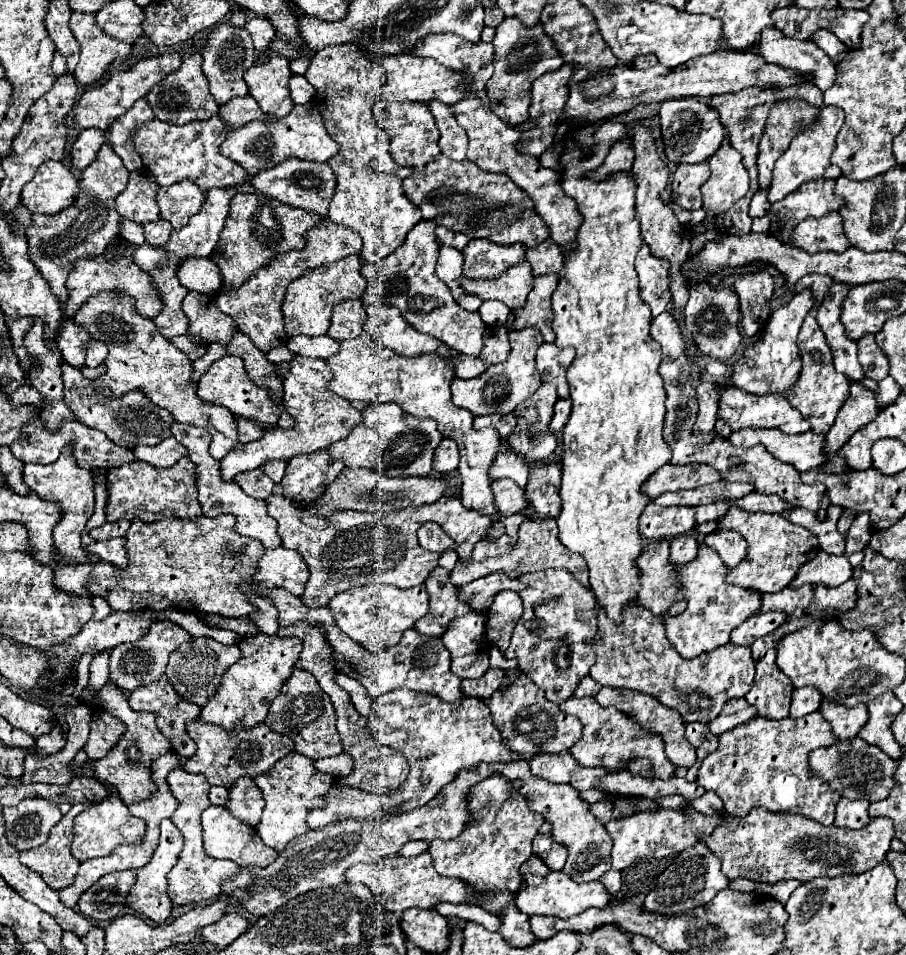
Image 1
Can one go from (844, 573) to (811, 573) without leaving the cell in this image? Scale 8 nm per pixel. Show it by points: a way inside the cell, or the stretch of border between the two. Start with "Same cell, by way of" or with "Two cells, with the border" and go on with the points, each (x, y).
Same cell, by way of (827, 570)

